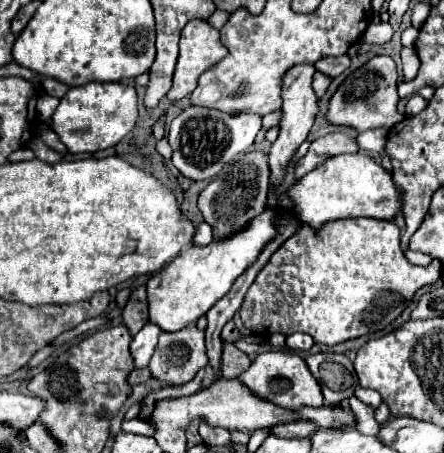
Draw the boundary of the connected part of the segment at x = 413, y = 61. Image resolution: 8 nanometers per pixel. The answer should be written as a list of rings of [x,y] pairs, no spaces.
[[[401,47],[401,61],[403,61],[403,75],[405,79],[413,79],[419,71],[419,57],[413,47]]]

